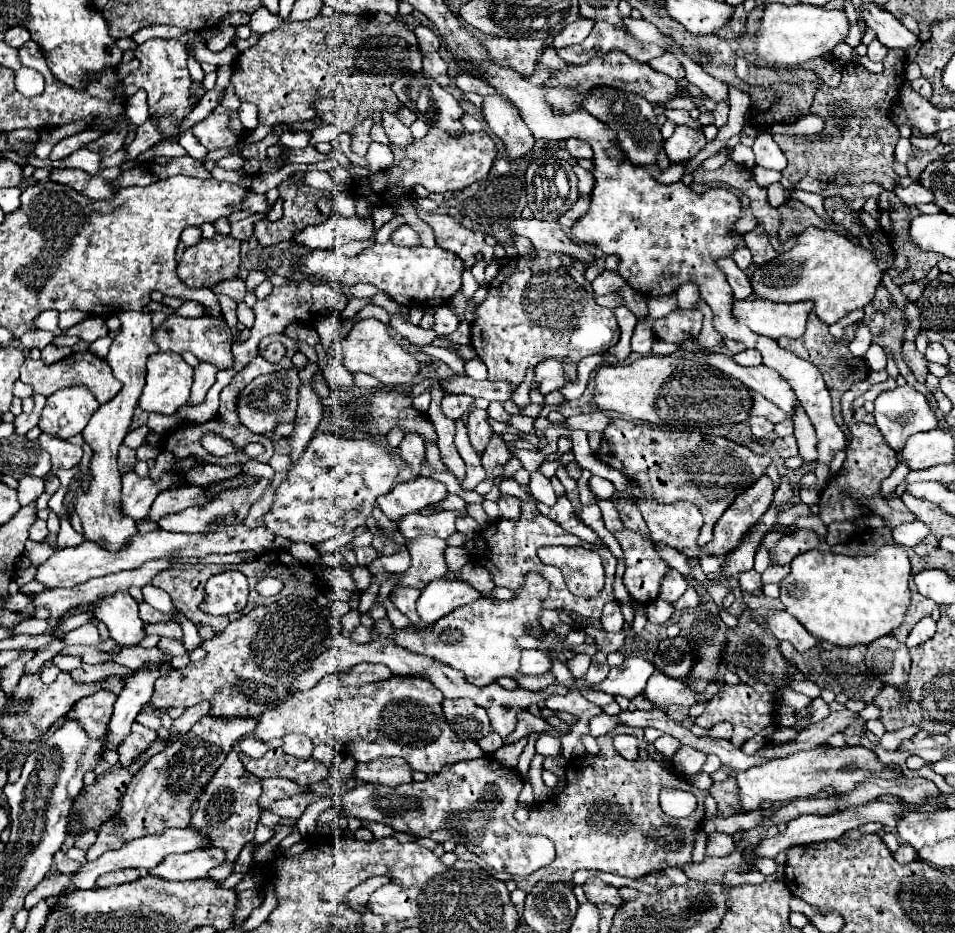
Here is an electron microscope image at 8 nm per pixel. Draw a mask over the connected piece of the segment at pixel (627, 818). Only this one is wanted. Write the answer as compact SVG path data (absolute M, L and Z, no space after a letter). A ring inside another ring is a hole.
M618 726L612 732L598 736L596 738L600 746L598 756L580 756L572 758L566 766L566 788L560 796L552 796L550 800L536 804L530 808L530 816L526 824L516 824L518 832L528 832L528 834L542 834L548 836L556 844L556 860L532 872L528 878L518 880L518 888L524 892L530 892L532 886L540 880L546 882L568 882L576 870L600 870L600 872L612 872L618 876L626 878L642 878L646 874L652 874L654 870L664 870L664 866L682 866L690 862L692 854L692 844L694 844L694 834L700 828L700 822L704 820L704 806L702 806L702 792L692 788L684 776L676 776L670 766L658 766L648 752L646 752L646 742L642 738L640 728L628 728L628 726ZM616 734L634 734L640 740L640 754L636 760L626 760L622 758L614 746L612 738ZM662 788L676 788L676 790L686 790L692 792L698 798L698 808L688 816L688 818L670 818L662 812L658 794Z

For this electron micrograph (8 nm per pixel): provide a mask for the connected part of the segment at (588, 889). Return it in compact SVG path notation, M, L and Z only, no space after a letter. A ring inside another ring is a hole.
M590 876L584 884L584 892L586 892L586 898L590 902L596 902L596 904L614 904L614 906L620 906L622 904L622 898L618 894L618 890L610 884L606 884L604 880L596 878L596 876Z

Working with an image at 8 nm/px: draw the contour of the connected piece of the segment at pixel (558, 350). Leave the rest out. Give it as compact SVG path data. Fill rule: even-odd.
M534 250L532 254L510 258L500 266L498 276L488 286L486 300L476 306L476 320L472 322L472 348L488 366L488 380L522 382L530 366L546 358L562 358L568 362L572 382L576 380L576 364L590 354L604 354L620 338L616 316L610 308L596 304L592 284L584 278L584 262L568 254L550 254Z

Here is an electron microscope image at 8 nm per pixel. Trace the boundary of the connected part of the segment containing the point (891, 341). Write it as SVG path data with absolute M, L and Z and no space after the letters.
M880 284L876 288L876 296L864 308L864 318L858 322L852 322L850 326L844 328L846 338L852 340L860 324L866 324L870 328L874 344L882 346L886 352L890 352L894 356L894 362L900 368L900 376L908 384L918 384L914 374L902 360L902 342L904 342L904 332L908 328L908 320L906 320L904 312L894 304L886 286Z

